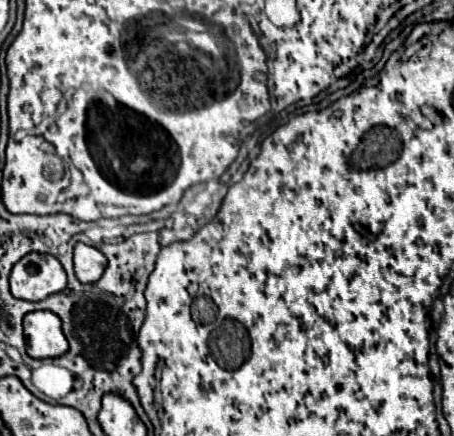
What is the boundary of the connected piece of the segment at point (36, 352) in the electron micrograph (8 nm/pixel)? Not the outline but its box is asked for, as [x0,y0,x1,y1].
[23,311,69,359]

